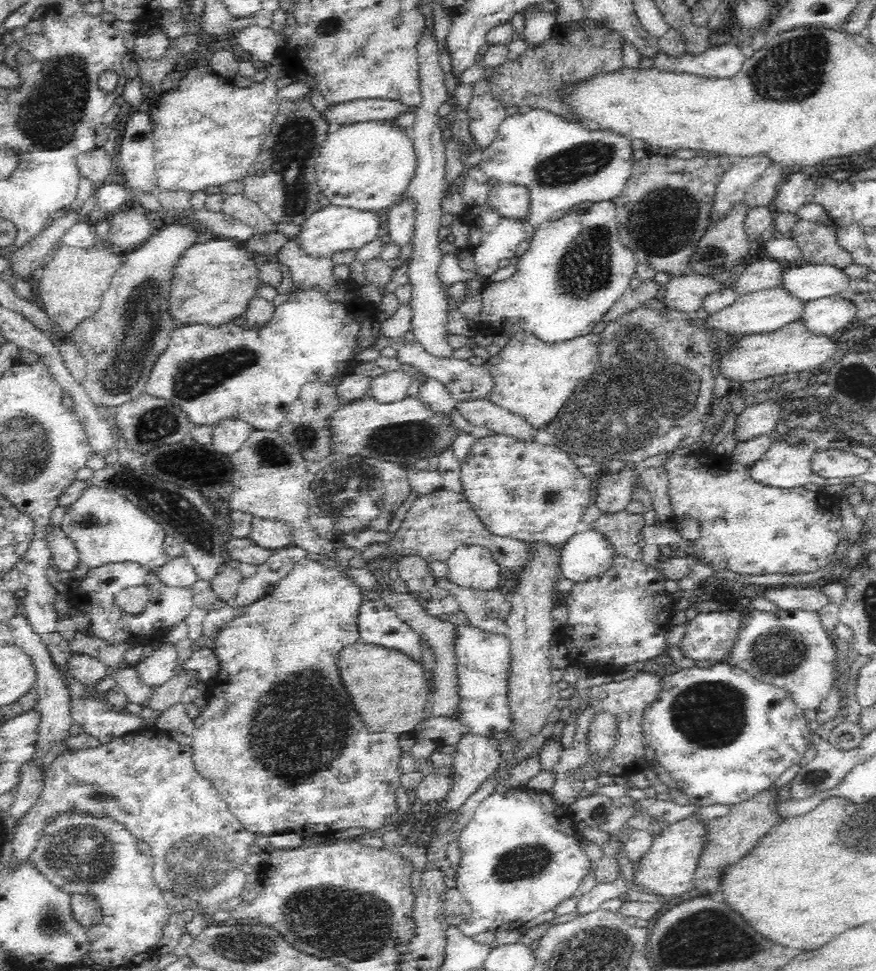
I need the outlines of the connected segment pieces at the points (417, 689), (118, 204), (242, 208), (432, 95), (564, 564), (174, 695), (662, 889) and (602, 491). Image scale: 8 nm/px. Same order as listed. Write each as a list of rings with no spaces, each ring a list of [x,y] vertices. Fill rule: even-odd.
[[[356,641],[338,654],[338,672],[342,676],[346,692],[352,696],[356,712],[362,716],[362,722],[370,728],[370,732],[411,735],[412,728],[425,718],[425,710],[429,705],[424,690],[425,671],[406,654]],[[396,706],[400,710],[396,710]],[[388,722],[394,722],[390,724],[392,728],[380,730]]]
[[[110,182],[110,184],[101,184],[95,188],[95,205],[88,217],[89,222],[98,222],[109,220],[116,212],[122,211],[128,200],[132,197],[131,191],[123,185]]]
[[[223,194],[223,205],[221,206],[221,210],[226,214],[241,220],[244,224],[250,226],[250,228],[253,228],[256,235],[277,232],[278,234],[285,236],[285,238],[288,238],[288,234],[282,233],[280,224],[268,218],[253,202],[250,202],[250,199],[242,194]]]
[[[427,32],[417,46],[420,63],[421,103],[415,114],[412,131],[413,147],[417,156],[416,174],[408,183],[405,192],[411,196],[414,207],[414,232],[411,238],[412,260],[408,264],[405,275],[411,284],[413,316],[413,331],[416,340],[420,341],[425,350],[435,356],[448,358],[453,356],[453,349],[446,340],[447,298],[438,280],[438,265],[443,253],[440,251],[438,228],[442,226],[442,200],[446,192],[444,169],[446,168],[446,154],[441,128],[438,125],[438,108],[449,99],[446,84],[444,84],[444,70],[440,67],[440,52],[436,38]]]
[[[582,527],[561,546],[559,563],[562,576],[575,583],[583,583],[602,574],[610,566],[614,554],[602,534]]]
[[[178,670],[168,682],[152,691],[150,698],[143,704],[143,707],[146,706],[150,710],[162,714],[167,707],[180,703],[182,693],[188,688],[192,676],[193,674],[188,671]]]
[[[692,815],[662,830],[661,836],[653,840],[652,846],[640,862],[634,865],[634,890],[665,896],[669,902],[691,891],[694,888],[693,880],[698,868],[699,854],[704,846],[704,826],[706,821],[698,820]]]
[[[626,464],[620,472],[610,474],[604,470],[594,480],[593,501],[600,508],[602,514],[616,514],[625,510],[632,501],[634,488],[632,485],[638,481],[639,474]]]

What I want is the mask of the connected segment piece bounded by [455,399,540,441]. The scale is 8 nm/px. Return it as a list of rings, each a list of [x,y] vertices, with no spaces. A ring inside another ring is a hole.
[[[487,399],[460,400],[455,407],[460,412],[460,416],[468,420],[472,426],[482,426],[496,434],[513,436],[516,440],[540,438],[540,432],[530,428],[522,417],[496,407]]]

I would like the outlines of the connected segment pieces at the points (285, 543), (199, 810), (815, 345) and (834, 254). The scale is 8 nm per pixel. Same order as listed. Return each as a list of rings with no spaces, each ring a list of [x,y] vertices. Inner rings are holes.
[[[253,518],[248,540],[265,548],[276,551],[293,545],[292,525],[280,520],[266,520],[264,518]]]
[[[156,726],[113,738],[96,748],[73,751],[66,749],[55,756],[47,766],[40,801],[26,814],[22,822],[16,824],[17,832],[10,847],[12,856],[4,873],[12,875],[31,860],[50,817],[71,811],[108,817],[121,822],[135,838],[152,846],[151,854],[156,860],[153,874],[159,887],[163,890],[168,886],[186,892],[196,892],[196,896],[192,896],[196,898],[195,902],[200,901],[213,907],[219,900],[242,892],[244,875],[260,872],[246,863],[254,835],[238,824],[238,820],[227,810],[212,783],[202,778],[196,770],[191,757],[191,747],[180,745],[171,739],[167,731],[162,731]]]
[[[798,320],[772,333],[738,338],[738,342],[734,342],[734,346],[722,356],[720,373],[734,386],[740,386],[744,382],[757,382],[782,374],[813,370],[830,359],[837,351],[837,346],[835,338],[814,336],[808,333],[804,324]]]
[[[798,219],[790,231],[800,245],[801,258],[806,262],[840,269],[853,263],[850,255],[838,246],[831,227]]]

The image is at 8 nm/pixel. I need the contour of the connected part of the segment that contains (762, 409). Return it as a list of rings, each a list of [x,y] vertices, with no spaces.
[[[767,401],[746,406],[732,426],[736,442],[760,435],[770,435],[781,422],[783,406],[778,401]]]

